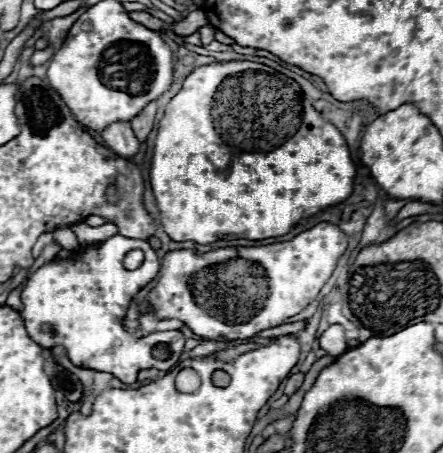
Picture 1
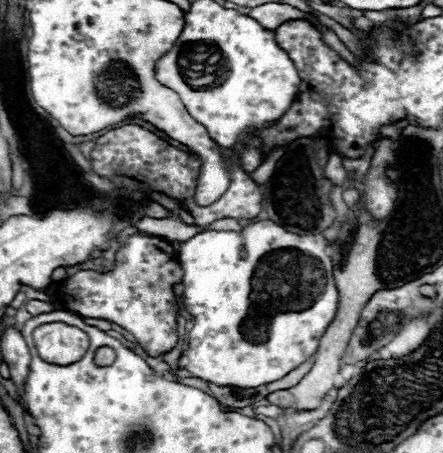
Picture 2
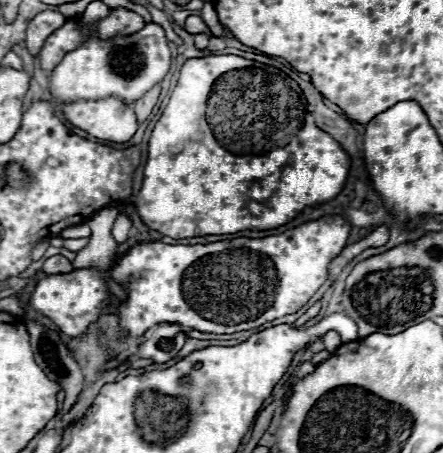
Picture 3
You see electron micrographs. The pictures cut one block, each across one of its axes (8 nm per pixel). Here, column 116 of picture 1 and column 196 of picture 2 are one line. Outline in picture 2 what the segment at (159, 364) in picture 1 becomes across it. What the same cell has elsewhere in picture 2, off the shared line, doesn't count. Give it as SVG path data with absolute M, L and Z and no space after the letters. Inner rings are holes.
M272 220L250 222L240 234L232 230L208 230L182 242L178 260L184 270L184 304L194 316L194 328L188 334L186 370L192 376L216 386L256 388L280 380L302 362L312 358L338 308L338 288L334 284L332 260L326 254L326 246L324 236L320 234L298 236L286 232ZM242 246L248 252L246 258L240 258Z

